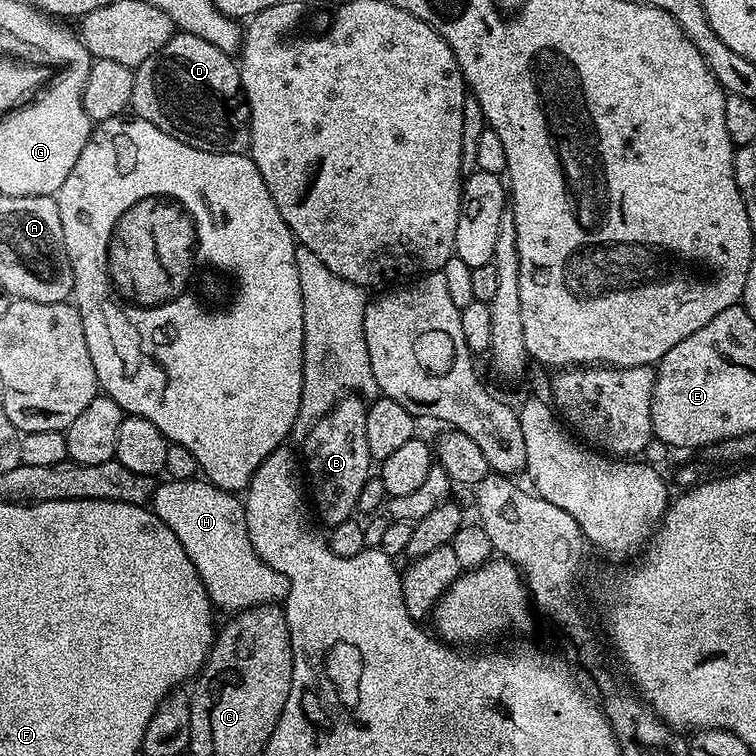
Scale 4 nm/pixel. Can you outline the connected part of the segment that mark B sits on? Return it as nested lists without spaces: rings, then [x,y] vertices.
[[[355,394],[343,396],[315,426],[308,431],[308,437],[302,441],[302,448],[304,448],[302,460],[306,465],[306,480],[310,485],[310,500],[314,505],[314,512],[318,520],[318,515],[320,515],[321,521],[319,520],[319,523],[321,525],[324,523],[328,524],[327,526],[335,526],[344,523],[347,520],[353,519],[354,513],[357,511],[356,503],[358,502],[358,494],[362,494],[362,486],[370,475],[370,469],[368,469],[370,457],[368,447],[366,446],[367,413],[368,404],[365,403],[361,397]]]

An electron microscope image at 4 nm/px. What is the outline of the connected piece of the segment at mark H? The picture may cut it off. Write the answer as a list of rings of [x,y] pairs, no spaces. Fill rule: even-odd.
[[[196,477],[194,479],[167,479],[155,487],[150,499],[150,507],[155,515],[174,531],[182,544],[182,550],[194,562],[198,570],[198,578],[202,578],[202,586],[206,586],[206,594],[213,605],[227,614],[247,612],[254,608],[262,608],[266,604],[279,605],[288,596],[288,579],[278,570],[266,566],[262,558],[254,550],[250,542],[249,531],[246,530],[246,514],[243,501],[235,494],[222,491],[208,480]]]

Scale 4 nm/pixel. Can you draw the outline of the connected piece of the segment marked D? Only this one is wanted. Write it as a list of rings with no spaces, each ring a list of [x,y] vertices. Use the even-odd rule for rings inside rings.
[[[177,31],[170,42],[158,50],[158,54],[146,58],[146,62],[134,69],[134,94],[130,108],[139,119],[149,120],[158,126],[158,130],[170,134],[170,138],[178,138],[178,142],[198,150],[244,154],[252,147],[250,110],[244,89],[240,87],[237,61],[229,53],[218,50],[218,46],[205,42],[203,38],[194,38],[194,34]]]

